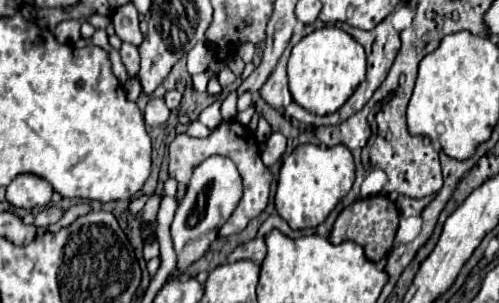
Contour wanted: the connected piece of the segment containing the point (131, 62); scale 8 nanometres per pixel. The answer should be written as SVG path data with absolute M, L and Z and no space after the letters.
M122 42L120 46L120 56L122 56L122 62L128 70L130 76L136 76L138 70L140 70L140 56L138 56L138 48L134 44L128 44L128 42Z

